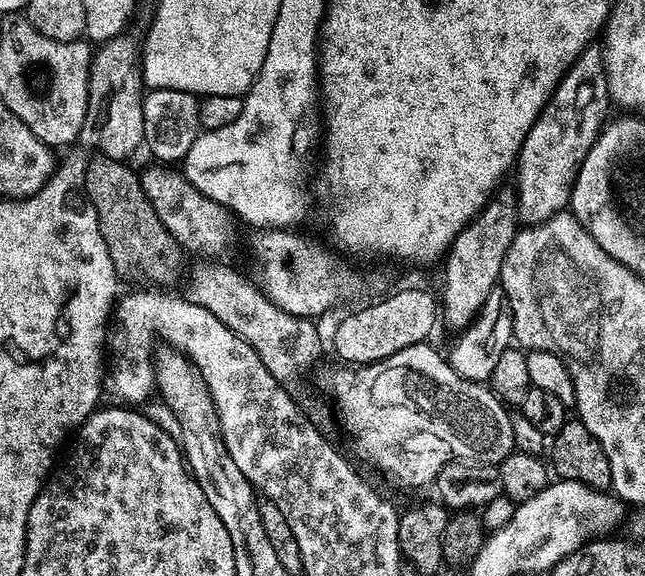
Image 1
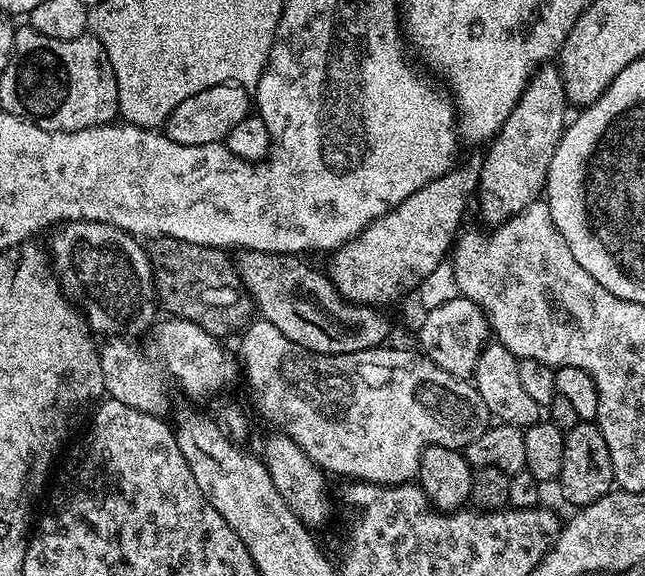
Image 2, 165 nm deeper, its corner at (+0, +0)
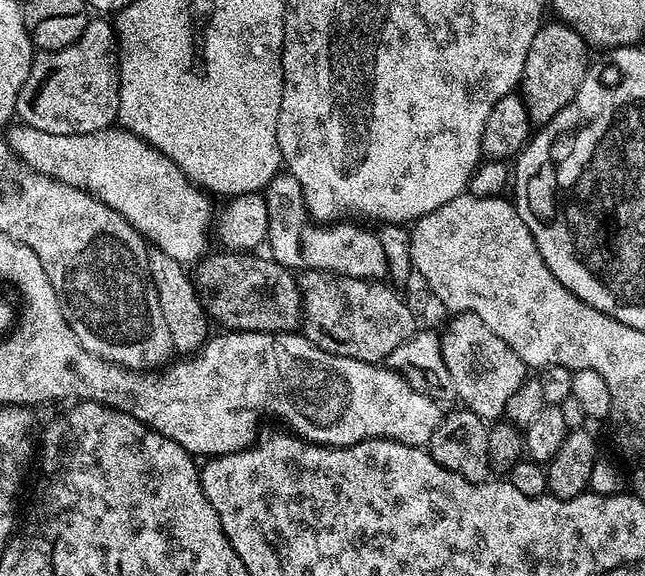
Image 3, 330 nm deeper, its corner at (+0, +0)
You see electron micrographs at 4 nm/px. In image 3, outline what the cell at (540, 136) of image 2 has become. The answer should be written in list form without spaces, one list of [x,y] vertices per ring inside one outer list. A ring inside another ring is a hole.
[[[563,22],[545,23],[534,34],[530,42],[530,54],[526,54],[526,66],[522,70],[522,78],[518,85],[524,97],[524,105],[533,125],[549,124],[565,106],[578,94],[584,77],[588,74],[589,45],[573,28]]]

